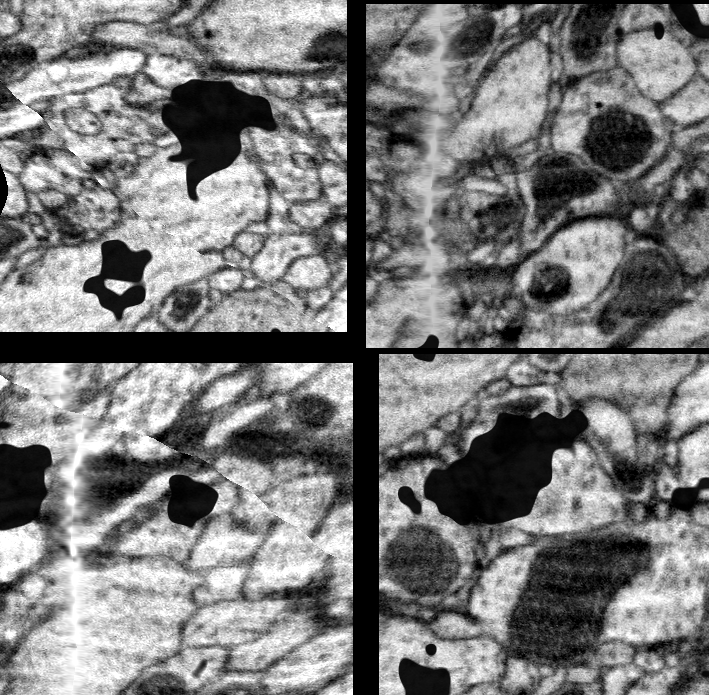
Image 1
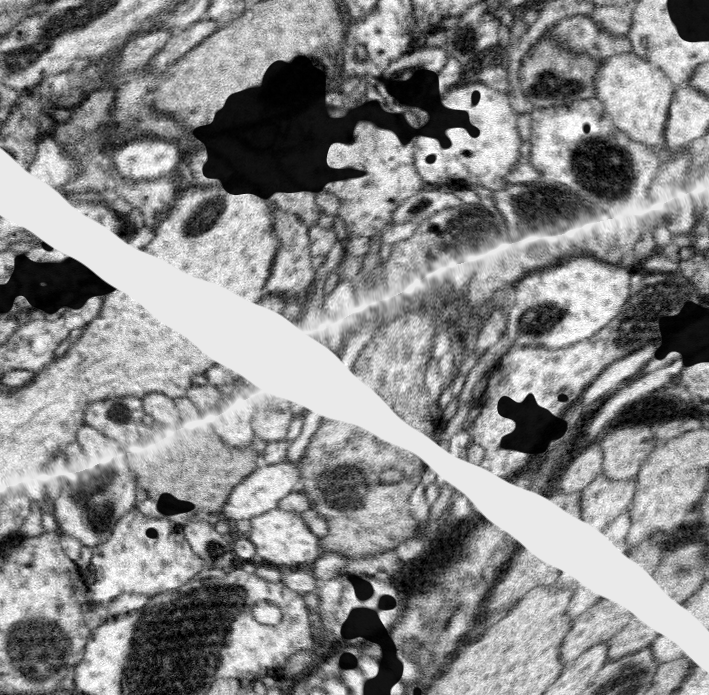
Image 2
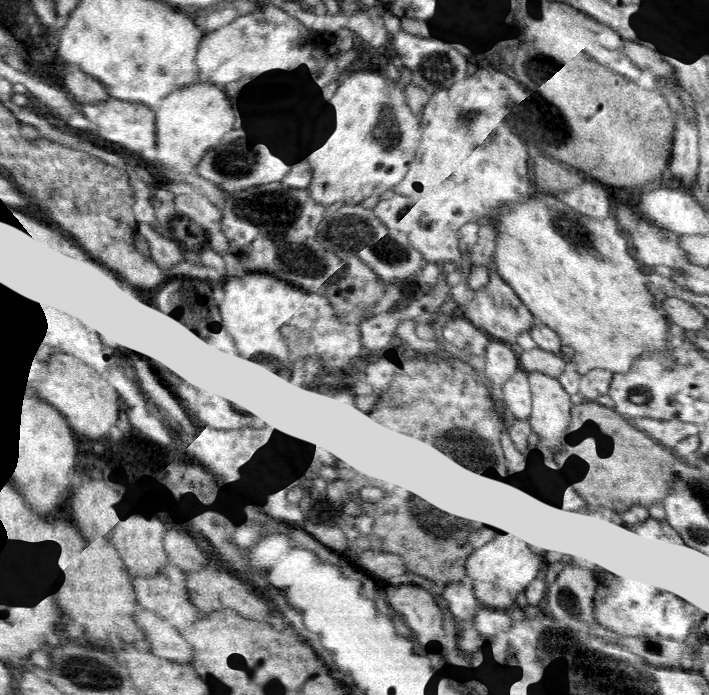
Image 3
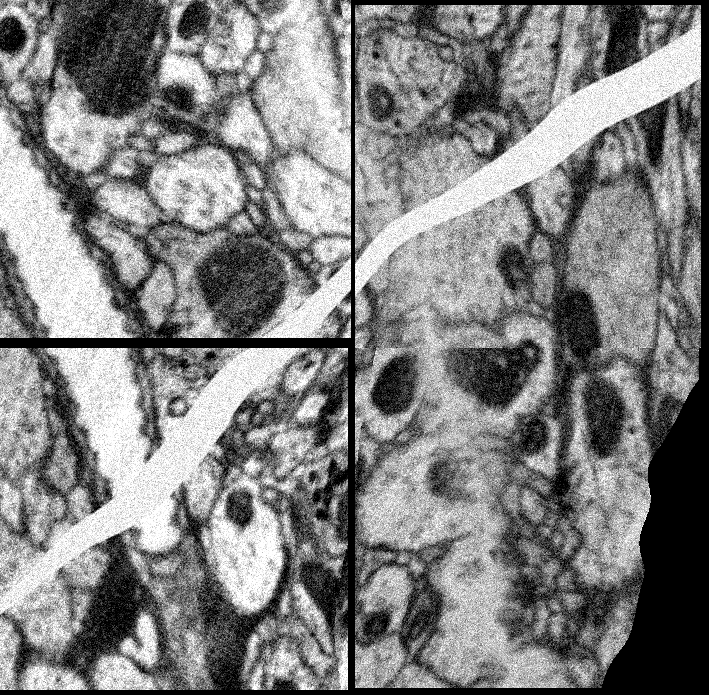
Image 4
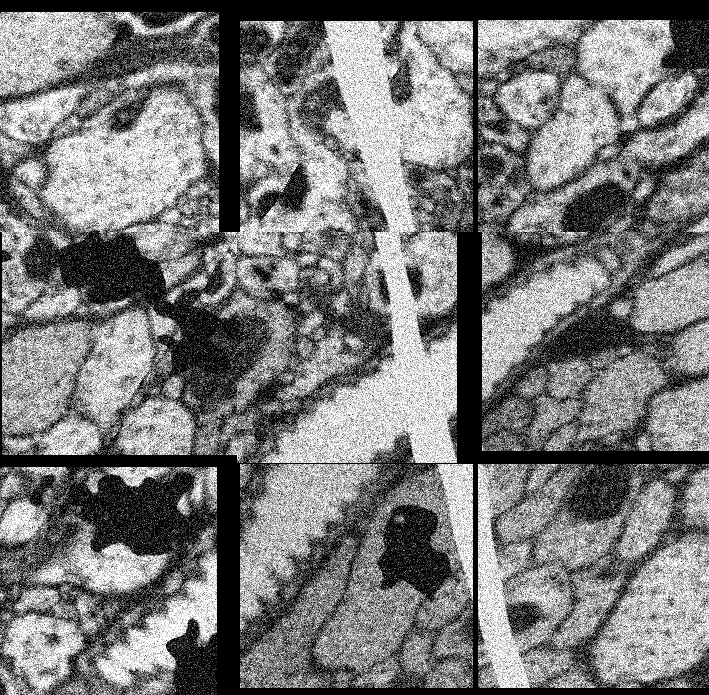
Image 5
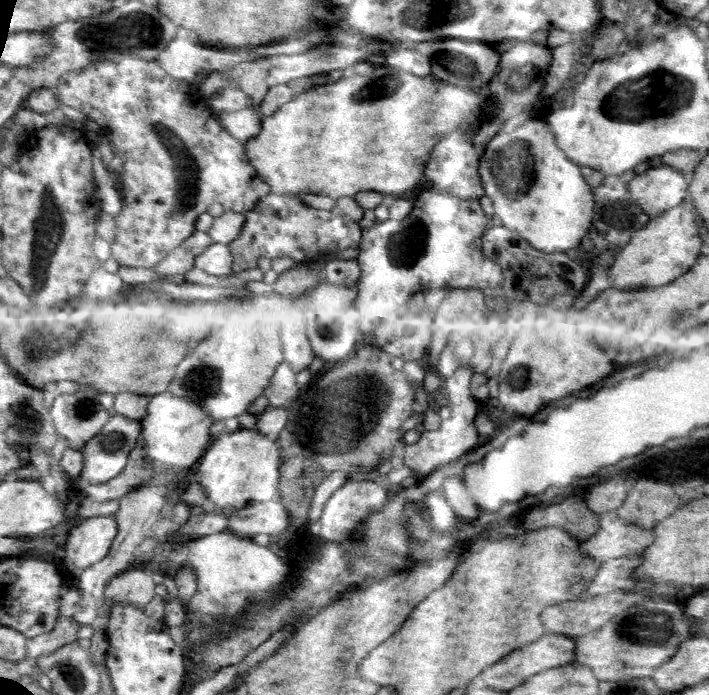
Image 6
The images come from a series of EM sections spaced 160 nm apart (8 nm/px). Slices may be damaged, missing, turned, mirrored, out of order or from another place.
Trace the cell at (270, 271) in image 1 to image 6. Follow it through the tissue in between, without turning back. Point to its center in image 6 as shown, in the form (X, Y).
(224, 374)

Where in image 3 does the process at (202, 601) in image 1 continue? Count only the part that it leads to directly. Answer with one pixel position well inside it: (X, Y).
(165, 643)

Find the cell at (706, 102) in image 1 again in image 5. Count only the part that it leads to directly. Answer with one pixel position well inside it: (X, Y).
(674, 95)

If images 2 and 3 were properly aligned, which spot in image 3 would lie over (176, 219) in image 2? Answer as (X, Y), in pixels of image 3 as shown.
(617, 257)

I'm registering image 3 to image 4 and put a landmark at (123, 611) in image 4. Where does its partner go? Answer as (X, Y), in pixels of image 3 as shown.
(138, 432)

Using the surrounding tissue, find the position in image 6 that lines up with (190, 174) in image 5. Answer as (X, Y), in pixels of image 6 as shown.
(375, 182)

